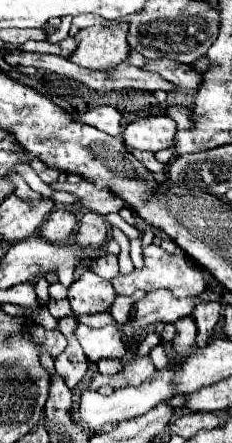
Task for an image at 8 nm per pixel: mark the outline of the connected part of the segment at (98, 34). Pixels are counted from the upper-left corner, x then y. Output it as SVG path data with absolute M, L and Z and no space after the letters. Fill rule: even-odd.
M127 23L87 27L81 29L75 39L79 45L71 55L71 61L95 71L117 67L131 51L127 43Z

